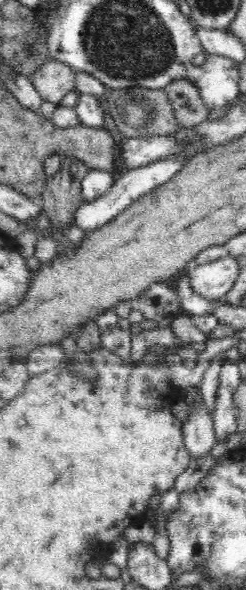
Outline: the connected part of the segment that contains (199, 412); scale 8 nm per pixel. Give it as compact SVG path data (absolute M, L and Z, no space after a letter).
M206 405L190 406L189 418L182 422L182 435L186 450L191 454L191 460L205 457L211 453L213 445L218 441L214 431L214 424Z

